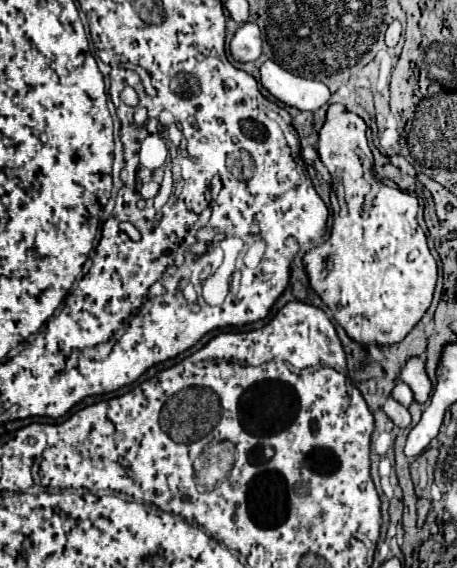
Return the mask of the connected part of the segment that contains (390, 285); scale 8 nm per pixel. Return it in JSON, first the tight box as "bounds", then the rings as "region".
{"bounds":[304,103,436,347],"region":[[[340,103],[330,105],[328,109],[326,121],[320,129],[318,155],[334,179],[330,193],[334,227],[330,239],[324,245],[304,255],[310,285],[330,307],[334,319],[360,345],[368,347],[398,343],[424,317],[426,309],[432,303],[432,293],[436,285],[436,261],[428,249],[426,235],[416,221],[418,199],[410,193],[386,187],[384,183],[376,181],[372,173],[372,151],[366,143],[366,123],[358,115],[346,111]]]}

